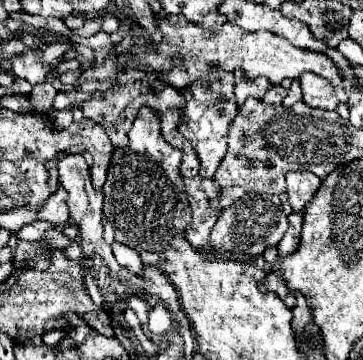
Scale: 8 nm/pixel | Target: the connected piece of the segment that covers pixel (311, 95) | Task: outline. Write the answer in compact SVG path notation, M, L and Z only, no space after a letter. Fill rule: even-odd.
M305 72L303 76L299 76L299 84L301 84L301 90L303 90L303 102L305 104L315 106L315 108L325 108L325 110L337 108L339 100L333 94L331 82L327 82L319 74Z

